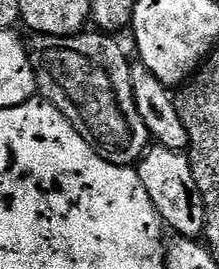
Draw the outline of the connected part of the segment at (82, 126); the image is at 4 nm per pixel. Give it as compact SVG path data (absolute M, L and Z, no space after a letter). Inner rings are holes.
M106 32L90 33L73 34L70 38L40 34L29 39L30 63L38 81L37 93L71 122L76 132L84 136L84 140L98 155L107 158L110 162L115 162L118 166L129 166L137 163L152 142L144 120L140 120L140 112L132 96L130 80L132 62L124 56L124 52L120 52L117 37Z

